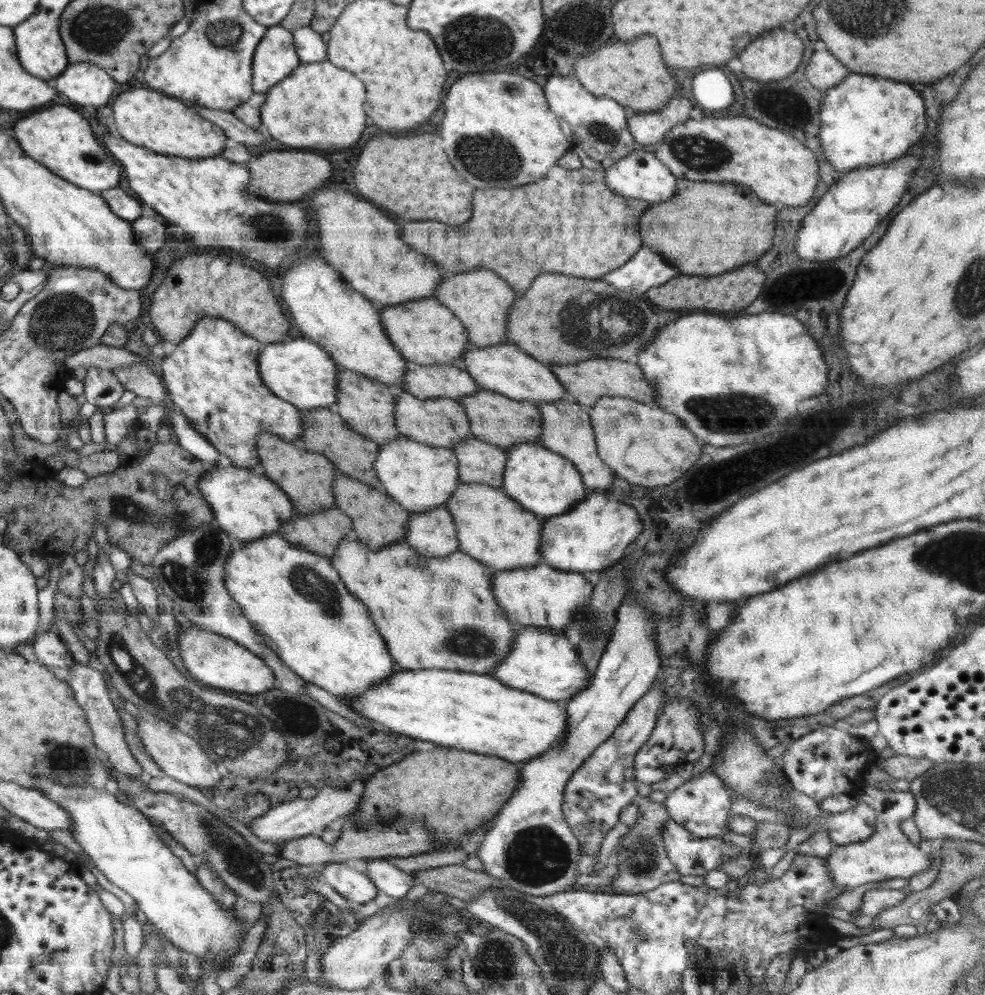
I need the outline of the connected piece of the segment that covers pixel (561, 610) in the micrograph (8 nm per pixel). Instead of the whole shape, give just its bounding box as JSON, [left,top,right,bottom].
[492,562,593,633]

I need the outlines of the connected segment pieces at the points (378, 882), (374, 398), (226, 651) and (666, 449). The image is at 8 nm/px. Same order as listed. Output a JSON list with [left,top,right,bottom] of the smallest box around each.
[[365,858,416,901],[335,367,399,446],[177,623,277,694],[589,397,702,486]]

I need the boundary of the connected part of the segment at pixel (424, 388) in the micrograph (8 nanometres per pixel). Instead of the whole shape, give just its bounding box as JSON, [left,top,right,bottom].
[402,360,482,401]

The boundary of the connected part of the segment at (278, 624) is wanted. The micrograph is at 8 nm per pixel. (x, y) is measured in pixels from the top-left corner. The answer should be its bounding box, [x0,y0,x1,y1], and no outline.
[224,533,398,698]

